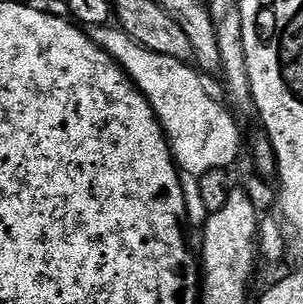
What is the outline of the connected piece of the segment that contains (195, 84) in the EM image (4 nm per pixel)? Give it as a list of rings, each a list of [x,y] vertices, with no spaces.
[[[90,26],[89,38],[97,47],[111,55],[128,75],[134,86],[151,104],[161,121],[162,131],[169,143],[169,153],[182,175],[200,176],[212,170],[228,171],[243,152],[243,138],[232,116],[209,95],[200,73],[189,62],[160,55],[138,45],[118,27]]]

